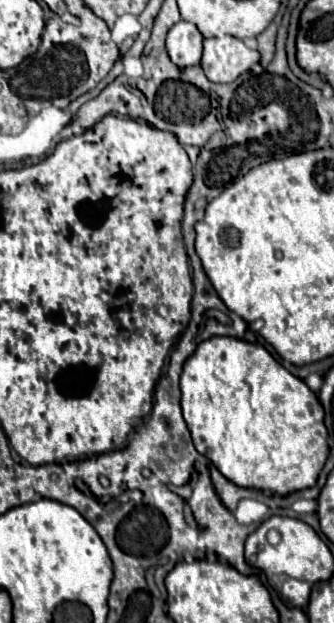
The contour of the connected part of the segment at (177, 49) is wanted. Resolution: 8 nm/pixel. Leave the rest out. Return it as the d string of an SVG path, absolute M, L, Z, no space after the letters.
M178 21L166 37L166 51L170 55L170 59L180 67L190 67L190 65L198 65L200 57L202 57L202 33L198 31L198 27L194 27L194 23L188 21Z

